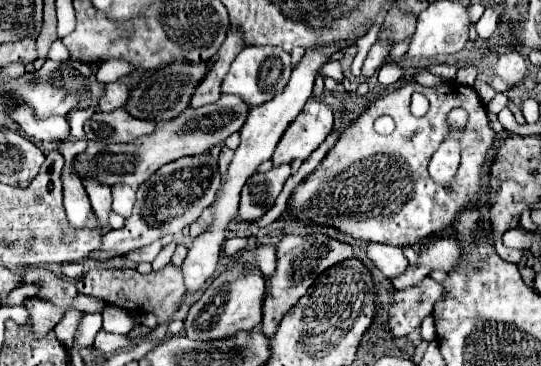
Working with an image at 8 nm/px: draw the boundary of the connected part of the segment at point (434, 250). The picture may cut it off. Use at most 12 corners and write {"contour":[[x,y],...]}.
{"contour":[[439,236],[419,250],[419,262],[391,278],[393,288],[419,284],[431,270],[457,266],[463,248]]}

